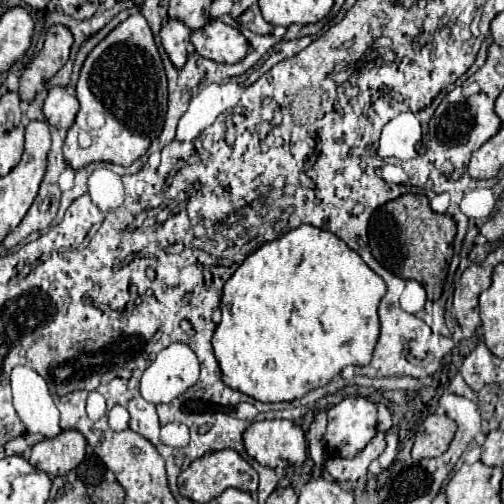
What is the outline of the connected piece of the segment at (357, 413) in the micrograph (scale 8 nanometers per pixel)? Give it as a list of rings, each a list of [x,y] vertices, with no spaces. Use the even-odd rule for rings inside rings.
[[[348,396],[332,406],[324,434],[328,454],[344,458],[358,454],[376,436],[376,414],[376,404],[362,396]]]

